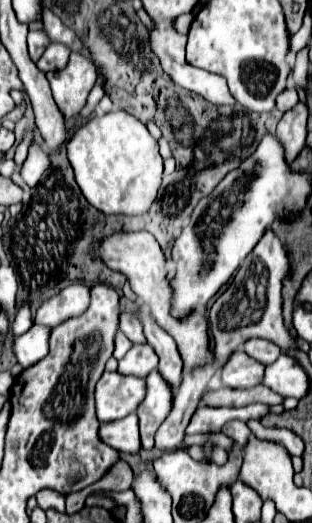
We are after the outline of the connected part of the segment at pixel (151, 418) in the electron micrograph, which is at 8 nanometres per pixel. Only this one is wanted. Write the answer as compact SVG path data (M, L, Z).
M153 370L145 378L145 386L147 386L147 394L137 408L137 416L139 416L141 446L145 450L151 450L155 430L161 426L161 422L171 412L173 394L171 394L171 388L167 386L167 382L163 382L163 378L159 378L157 370Z

